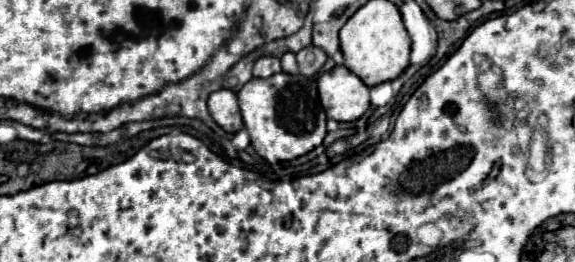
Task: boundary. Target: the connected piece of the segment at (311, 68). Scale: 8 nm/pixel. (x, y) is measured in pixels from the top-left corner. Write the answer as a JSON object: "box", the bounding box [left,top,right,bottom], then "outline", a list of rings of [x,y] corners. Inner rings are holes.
{"box":[296,47,328,77],"outline":[[[306,47],[302,51],[296,53],[296,59],[298,59],[298,69],[300,69],[300,75],[304,77],[312,77],[320,71],[320,67],[326,63],[328,55],[320,49],[320,47]]]}

